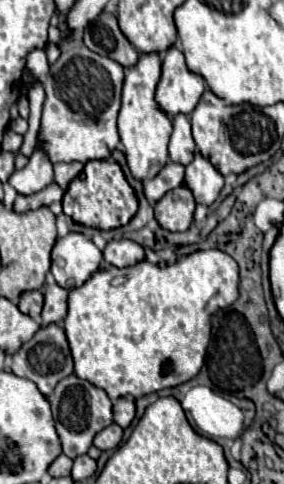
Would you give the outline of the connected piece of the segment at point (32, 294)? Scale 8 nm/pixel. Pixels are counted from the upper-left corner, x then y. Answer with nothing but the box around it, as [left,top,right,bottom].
[18,291,42,323]

